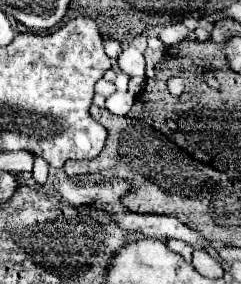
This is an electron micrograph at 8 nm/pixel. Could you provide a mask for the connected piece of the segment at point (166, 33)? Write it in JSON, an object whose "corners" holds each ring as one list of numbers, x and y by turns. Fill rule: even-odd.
{"corners":[[182,23,168,25,168,27,162,27,158,37,160,37,160,41,164,45,174,45,174,43,180,43,180,41,184,41,188,37,188,29]]}

